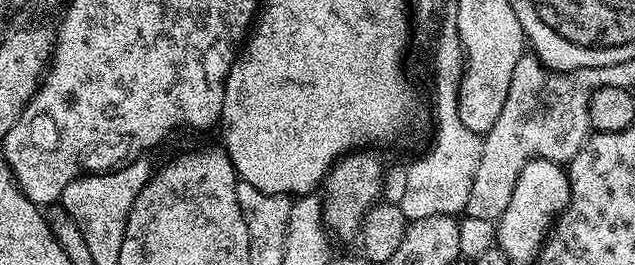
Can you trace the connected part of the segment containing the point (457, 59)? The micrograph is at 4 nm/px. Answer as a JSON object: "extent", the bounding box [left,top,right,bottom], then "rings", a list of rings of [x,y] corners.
{"extent":[398,21,483,221],"rings":[[[448,21],[440,31],[432,61],[432,75],[432,91],[436,94],[436,137],[432,141],[432,149],[417,163],[409,165],[404,175],[404,188],[398,198],[404,218],[409,221],[459,216],[467,205],[479,158],[483,155],[483,138],[466,129],[458,113],[460,82],[464,76],[464,50],[455,22]]]}

